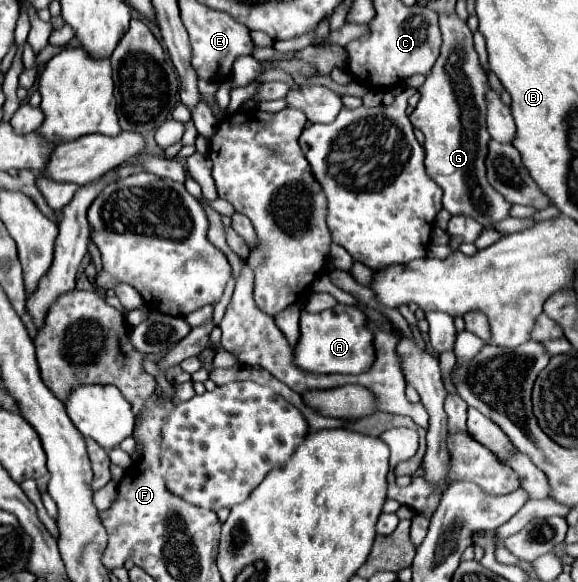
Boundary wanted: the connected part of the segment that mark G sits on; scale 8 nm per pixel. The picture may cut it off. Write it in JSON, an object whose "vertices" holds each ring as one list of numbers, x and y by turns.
{"vertices":[[439,16,439,26,443,32,441,54,431,68,425,84,419,86,421,100,413,110,411,124,425,134,425,170,427,176,443,190,443,208,453,216,469,216,491,228,489,220,509,218,511,204,491,188,485,174,487,158,487,74,479,66,477,52,473,48,473,34,467,24,451,16]]}

